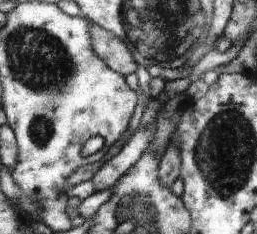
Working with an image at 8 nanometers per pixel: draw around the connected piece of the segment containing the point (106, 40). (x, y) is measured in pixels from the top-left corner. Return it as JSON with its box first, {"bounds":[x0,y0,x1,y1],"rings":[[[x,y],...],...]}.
{"bounds":[89,22,138,78],"rings":[[[89,22],[89,33],[93,51],[109,69],[121,73],[124,78],[135,73],[138,62],[133,59],[129,47],[119,37],[92,22]]]}

